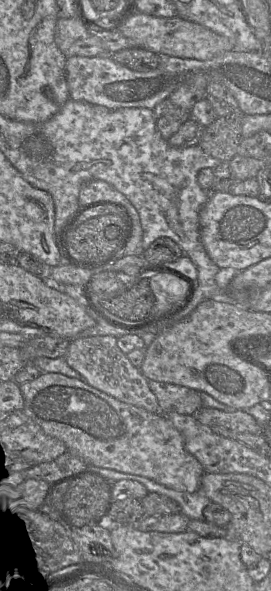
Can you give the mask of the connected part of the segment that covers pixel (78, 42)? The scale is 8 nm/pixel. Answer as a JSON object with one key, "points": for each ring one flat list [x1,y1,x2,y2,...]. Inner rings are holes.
{"points":[[58,18,55,28,55,43,65,58,109,57,100,40,91,34,77,18]]}

